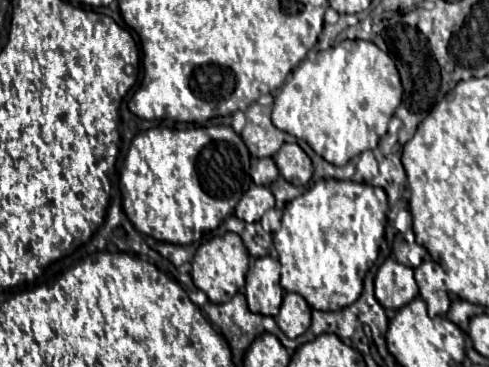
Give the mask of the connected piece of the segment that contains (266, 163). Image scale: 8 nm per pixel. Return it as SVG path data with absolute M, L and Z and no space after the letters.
M266 157L266 159L254 159L252 161L252 169L250 169L250 175L254 179L256 185L270 185L278 179L278 167L274 163L274 159Z

